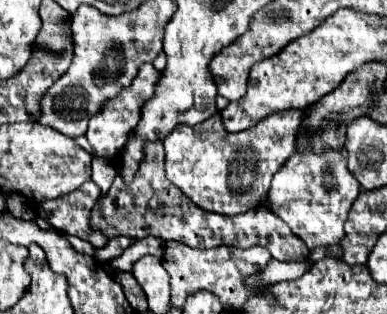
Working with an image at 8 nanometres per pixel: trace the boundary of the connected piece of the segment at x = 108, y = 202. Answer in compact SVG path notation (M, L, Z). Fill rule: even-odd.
M147 142L143 148L145 156L135 172L131 184L123 182L123 176L117 172L109 192L101 196L91 210L91 230L103 232L107 240L117 236L157 236L161 240L183 240L191 248L215 248L215 246L235 246L235 248L251 248L265 246L275 260L283 262L305 262L309 258L309 248L299 236L287 228L287 224L275 216L269 208L257 206L251 208L243 216L221 216L217 212L207 212L197 204L191 204L175 184L171 184L163 172L163 142Z

